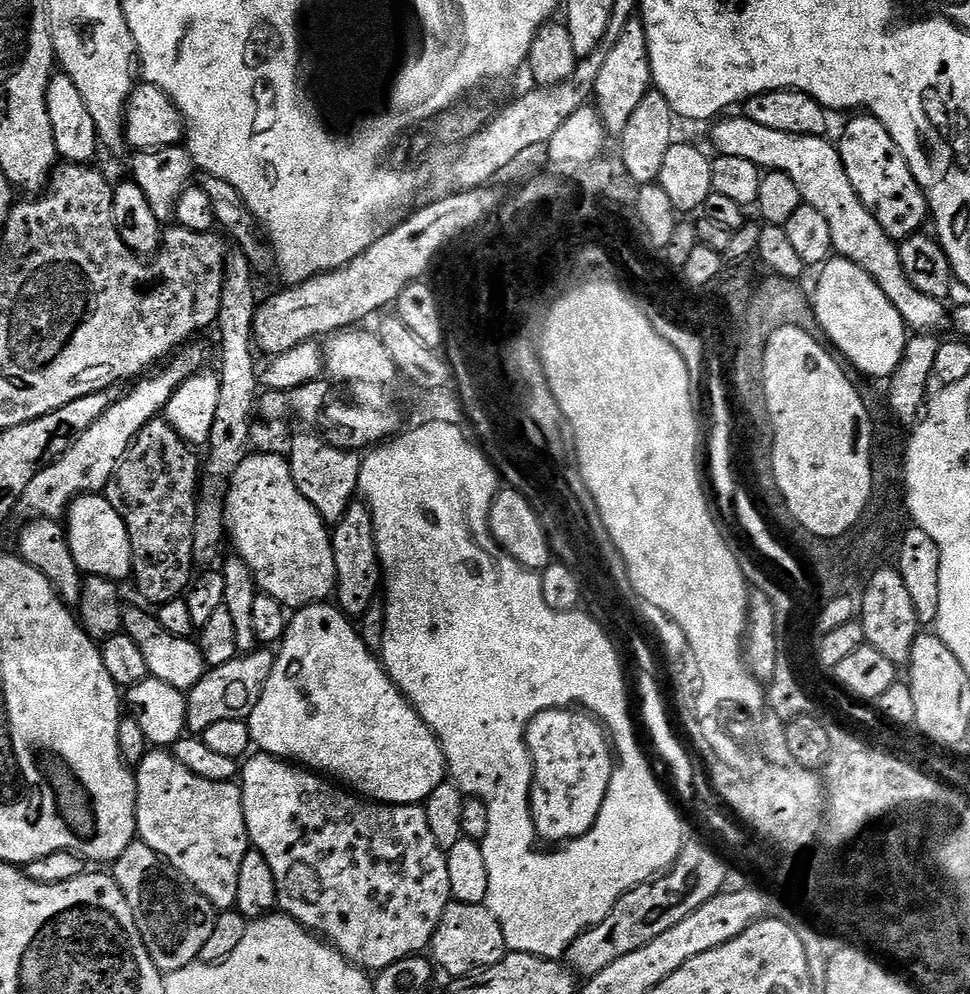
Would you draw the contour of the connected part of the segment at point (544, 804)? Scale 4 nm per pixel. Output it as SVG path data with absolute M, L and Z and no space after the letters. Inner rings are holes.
M551 708L529 722L523 741L530 761L530 807L537 837L567 842L585 836L602 810L614 767L614 748L601 721L584 710Z

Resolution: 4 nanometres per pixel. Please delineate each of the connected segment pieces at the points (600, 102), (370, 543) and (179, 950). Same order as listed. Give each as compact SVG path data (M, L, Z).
M638 18L625 19L623 24L624 29L617 34L612 49L603 53L594 93L594 107L608 134L618 134L624 129L626 122L630 122L630 114L634 114L634 106L638 106L638 102L642 102L644 95L653 87L644 24Z
M354 502L348 507L331 529L330 535L336 567L335 603L345 616L359 618L370 610L372 604L377 603L376 591L382 588L382 565L376 552L376 536L367 504Z
M138 838L111 865L110 875L130 902L134 926L142 934L142 942L161 974L182 970L182 966L197 963L202 946L214 931L217 908L198 890L194 890L174 866L170 866L150 846Z

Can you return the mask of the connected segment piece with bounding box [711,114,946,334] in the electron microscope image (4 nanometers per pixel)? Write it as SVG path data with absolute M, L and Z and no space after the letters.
M742 114L732 115L725 115L711 125L711 128L713 127L712 144L717 148L715 151L719 155L746 158L746 162L754 162L761 170L786 174L786 178L790 178L794 182L794 186L798 186L801 201L812 206L814 210L818 210L818 214L822 214L822 218L830 226L830 238L835 255L857 264L866 274L870 274L870 278L878 284L878 290L882 290L882 294L886 294L886 298L890 298L890 302L894 302L894 310L898 310L898 314L902 314L904 323L913 333L932 334L937 331L935 328L946 324L945 301L930 298L927 294L914 290L914 286L910 286L906 274L902 274L902 262L897 241L891 240L886 234L886 230L882 230L882 226L878 226L878 222L870 214L870 210L866 210L866 206L862 206L858 194L854 194L854 186L850 186L850 178L846 178L842 158L833 141L831 144L824 136L782 134L782 130L770 130L770 126L758 126L758 122L750 122Z

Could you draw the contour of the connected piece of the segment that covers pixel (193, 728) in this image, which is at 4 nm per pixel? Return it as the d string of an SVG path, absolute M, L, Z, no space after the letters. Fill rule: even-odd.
M268 650L238 654L226 666L208 668L204 677L186 694L186 728L189 733L203 734L214 722L247 721L258 706L262 690L272 673L275 655Z

